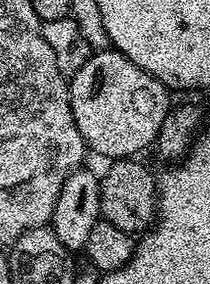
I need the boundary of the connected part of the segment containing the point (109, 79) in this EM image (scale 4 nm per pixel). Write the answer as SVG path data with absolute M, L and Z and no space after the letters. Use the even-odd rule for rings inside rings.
M115 49L99 50L98 52L91 54L86 62L79 64L77 66L77 71L69 80L69 95L71 97L71 112L74 113L74 121L75 124L78 125L78 131L84 139L85 146L91 152L93 150L98 155L105 155L105 160L108 161L131 159L134 156L137 156L138 152L144 150L148 145L153 146L157 142L158 132L165 121L165 117L167 117L170 112L172 105L172 102L170 103L168 97L168 95L170 96L170 93L166 87L162 86L152 74L148 74L145 70L139 69L138 65L134 65L129 58L125 57L125 55Z

